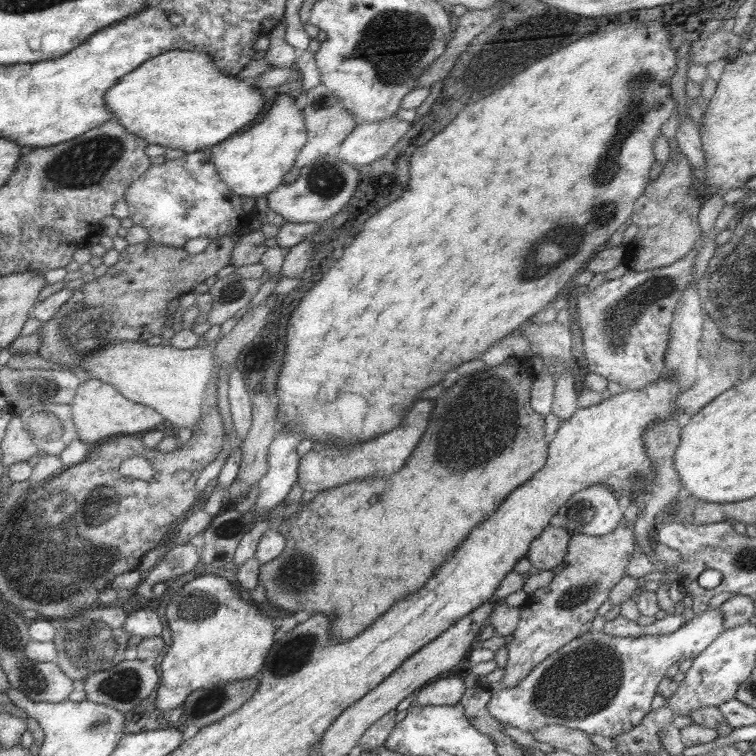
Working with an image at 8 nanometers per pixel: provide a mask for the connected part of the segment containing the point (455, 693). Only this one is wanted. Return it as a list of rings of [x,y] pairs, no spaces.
[[[445,675],[423,685],[416,695],[415,704],[421,707],[458,704],[465,690],[462,676]]]

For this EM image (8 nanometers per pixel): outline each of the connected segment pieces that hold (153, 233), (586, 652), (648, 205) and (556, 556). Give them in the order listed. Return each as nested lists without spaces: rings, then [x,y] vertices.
[[[210,147],[185,153],[183,157],[165,161],[159,165],[149,165],[149,168],[135,182],[132,182],[124,192],[124,201],[128,206],[128,218],[133,225],[147,230],[151,241],[175,248],[182,247],[188,240],[207,238],[210,241],[231,235],[243,224],[251,220],[255,210],[255,199],[236,195],[220,178],[211,162]]]
[[[718,608],[705,609],[673,633],[611,636],[587,631],[536,664],[519,684],[494,690],[487,713],[500,724],[533,732],[548,724],[611,737],[629,732],[651,711],[657,684],[672,664],[695,658],[722,632]]]
[[[670,153],[668,159],[662,164],[662,169],[657,178],[650,180],[644,188],[642,195],[635,199],[633,212],[629,217],[629,222],[634,224],[638,231],[635,238],[626,244],[626,255],[623,260],[627,270],[643,272],[651,268],[659,268],[673,264],[676,260],[681,260],[689,250],[691,250],[702,232],[698,225],[698,212],[702,207],[699,199],[691,197],[691,176],[693,166],[689,164],[686,156],[679,153]]]
[[[549,524],[529,544],[526,560],[538,572],[551,571],[563,563],[569,539],[567,529]]]

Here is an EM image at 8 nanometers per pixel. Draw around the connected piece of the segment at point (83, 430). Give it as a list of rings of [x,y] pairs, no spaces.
[[[95,378],[82,380],[79,383],[70,402],[70,415],[76,430],[76,439],[91,445],[100,444],[107,438],[118,435],[145,432],[164,421],[153,408],[127,400],[122,394],[115,392],[111,385]]]

